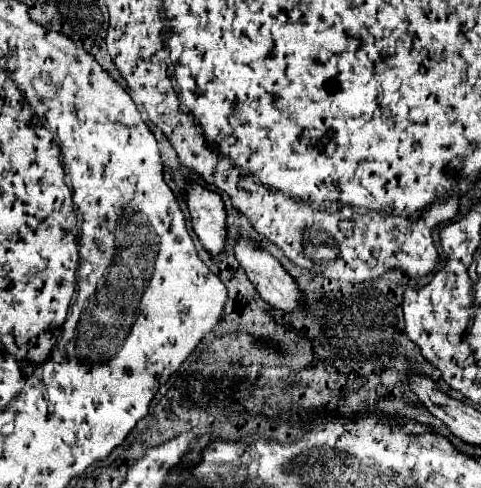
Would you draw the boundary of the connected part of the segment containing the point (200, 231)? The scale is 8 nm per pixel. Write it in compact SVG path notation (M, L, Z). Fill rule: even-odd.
M188 183L184 195L192 229L210 253L222 253L226 245L226 211L220 195L198 183Z

